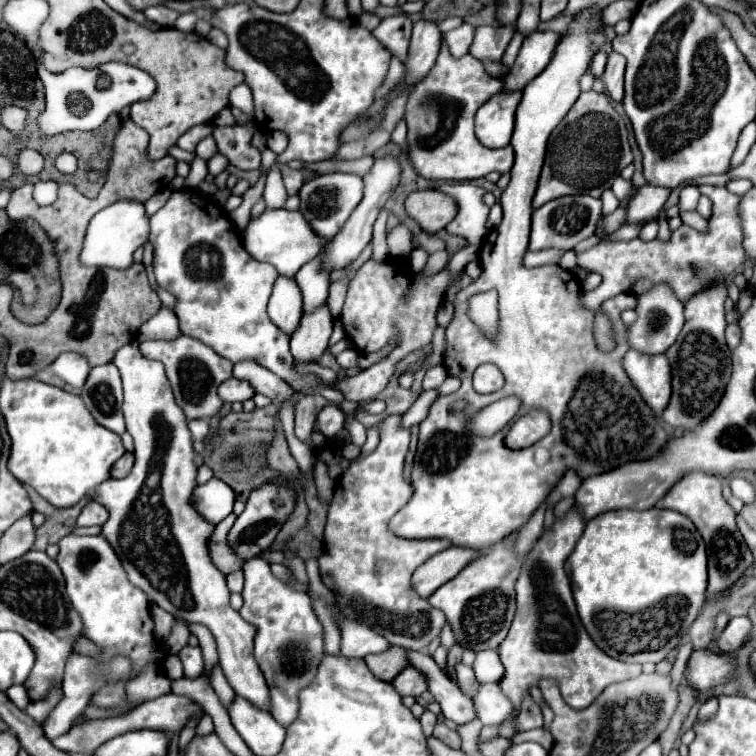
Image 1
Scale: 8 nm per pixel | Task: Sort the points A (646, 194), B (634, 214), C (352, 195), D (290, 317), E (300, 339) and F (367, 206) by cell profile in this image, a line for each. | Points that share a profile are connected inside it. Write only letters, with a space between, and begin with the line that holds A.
A B
C
D
E
F

